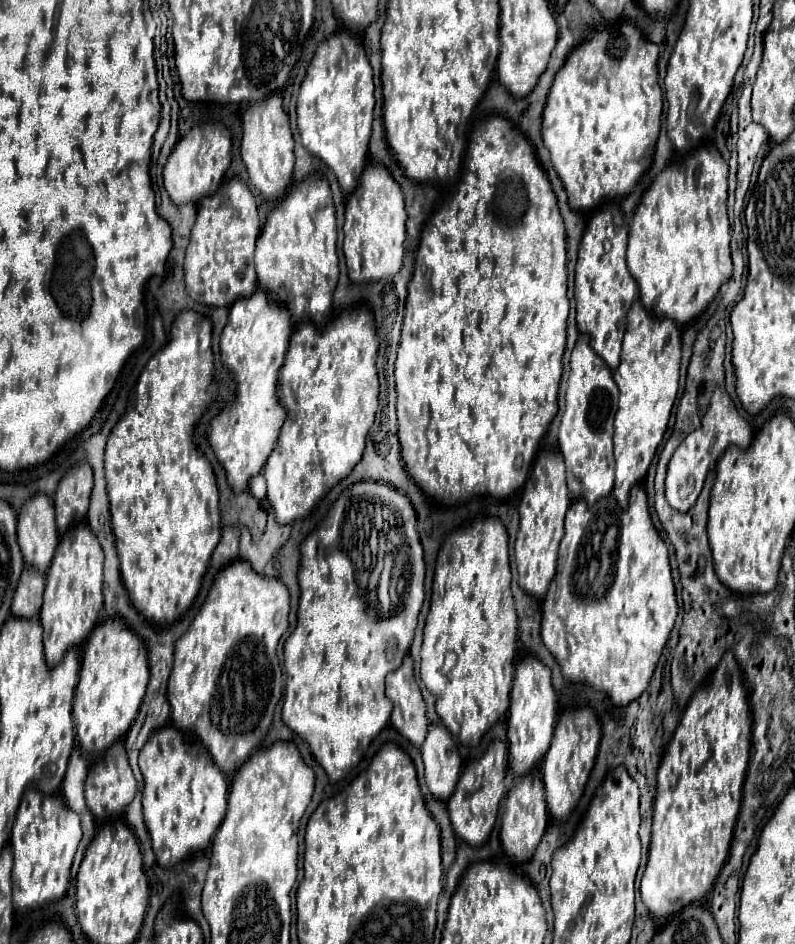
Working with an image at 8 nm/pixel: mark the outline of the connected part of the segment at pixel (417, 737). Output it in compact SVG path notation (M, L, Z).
M405 655L403 665L387 677L387 695L393 703L391 725L415 747L421 747L427 735L429 719L423 695L415 681L411 655Z

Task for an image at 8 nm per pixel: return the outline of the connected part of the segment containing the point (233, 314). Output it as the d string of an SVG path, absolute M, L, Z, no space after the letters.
M257 289L249 299L241 299L231 305L229 321L221 333L221 359L229 367L229 371L233 373L233 377L237 381L237 399L229 409L225 409L221 415L213 417L211 429L209 429L209 443L211 443L217 459L221 461L221 465L227 471L229 485L237 493L243 491L249 485L249 479L263 469L263 465L279 437L281 425L285 421L285 409L277 401L277 373L285 361L289 337L291 337L289 311L283 305L271 303L269 295L265 295L265 291Z

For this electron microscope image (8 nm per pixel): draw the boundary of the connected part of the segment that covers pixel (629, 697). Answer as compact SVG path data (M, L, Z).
M633 485L631 487L631 497L629 497L629 507L621 509L619 503L615 501L613 495L607 495L605 499L599 499L597 503L589 505L585 499L573 499L567 517L565 517L565 537L561 541L559 547L559 559L557 559L557 575L553 577L549 591L543 599L543 623L541 623L541 637L543 643L547 645L547 649L555 655L555 659L559 661L563 675L569 681L585 681L595 689L601 689L605 693L609 693L609 697L613 699L615 705L629 705L633 699L637 699L649 685L649 679L653 675L655 663L669 639L669 633L675 625L675 617L677 617L677 601L675 601L675 589L673 589L673 579L671 579L671 567L669 567L669 553L665 543L661 541L659 533L653 527L651 515L649 515L649 507L647 507L647 497L641 485Z

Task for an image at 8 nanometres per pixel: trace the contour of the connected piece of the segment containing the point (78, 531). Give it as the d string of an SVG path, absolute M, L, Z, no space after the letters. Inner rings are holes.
M85 523L75 525L65 531L61 537L51 567L45 577L45 593L43 607L39 613L39 621L43 625L43 645L45 659L51 667L55 667L63 653L69 647L79 647L91 635L95 625L99 623L103 609L103 551L97 537Z

